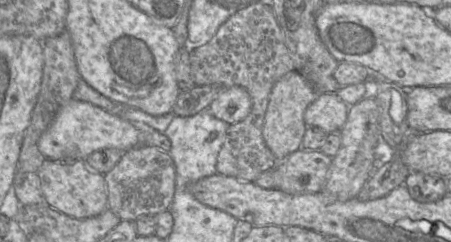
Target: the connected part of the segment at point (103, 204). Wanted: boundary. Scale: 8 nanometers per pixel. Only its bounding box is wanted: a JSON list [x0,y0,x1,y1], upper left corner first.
[37,159,108,219]

